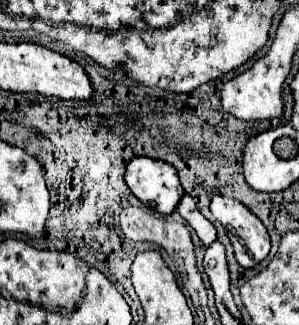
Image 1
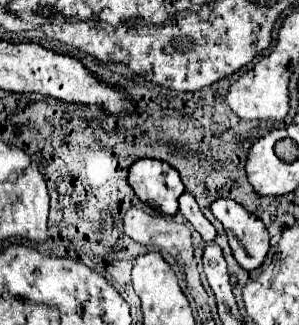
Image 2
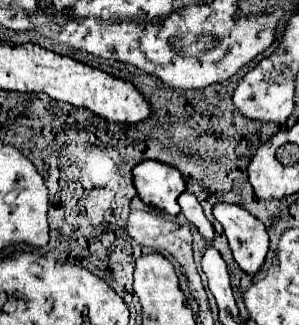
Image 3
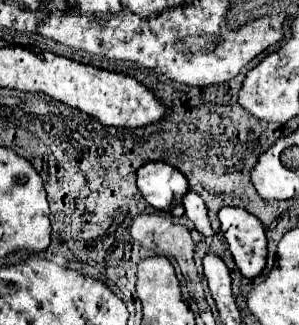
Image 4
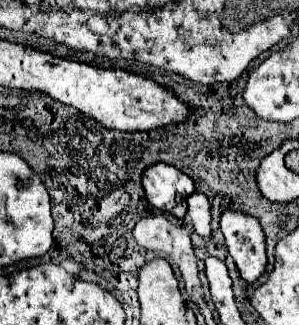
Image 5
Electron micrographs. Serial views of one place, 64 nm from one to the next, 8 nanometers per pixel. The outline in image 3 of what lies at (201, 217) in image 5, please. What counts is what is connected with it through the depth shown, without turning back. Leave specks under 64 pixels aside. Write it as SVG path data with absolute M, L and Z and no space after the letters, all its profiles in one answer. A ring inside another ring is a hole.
M184 192L184 194L180 194L178 204L180 204L182 214L186 216L186 220L188 220L190 224L194 224L194 226L198 228L198 232L200 232L206 240L212 240L212 238L214 238L214 228L212 228L212 224L208 222L208 218L204 216L202 206L200 206L200 202L196 200L196 196L192 196L190 192Z

